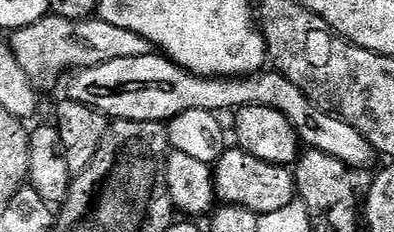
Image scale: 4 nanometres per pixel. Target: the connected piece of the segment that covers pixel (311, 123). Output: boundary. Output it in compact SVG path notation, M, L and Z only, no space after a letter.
M162 54L140 58L116 58L116 62L104 62L100 66L79 68L69 77L65 99L75 100L84 106L92 106L103 112L111 121L135 120L136 122L169 122L188 110L204 110L222 114L225 108L237 110L248 106L264 106L280 110L296 130L299 141L306 148L315 148L352 170L375 167L374 147L339 116L320 110L284 74L276 70L261 70L250 76L235 79L206 79L190 72Z

